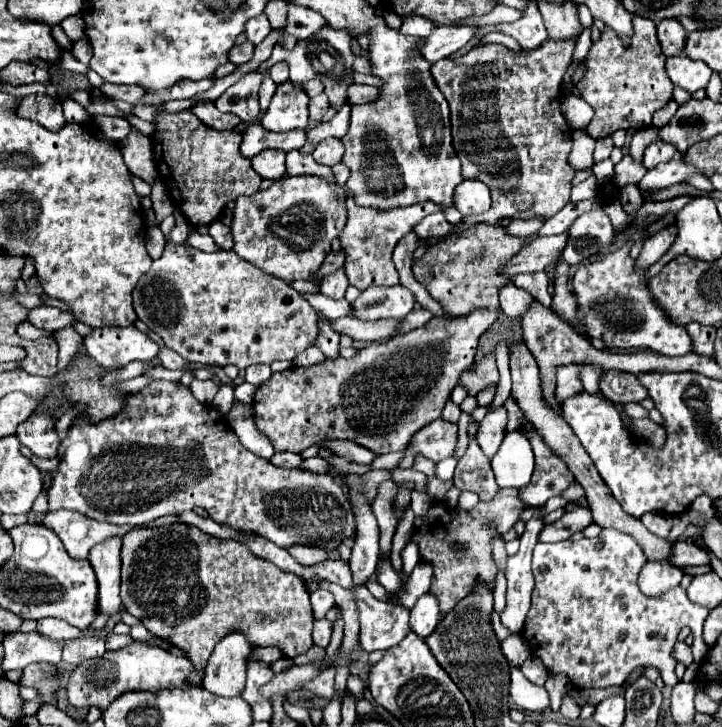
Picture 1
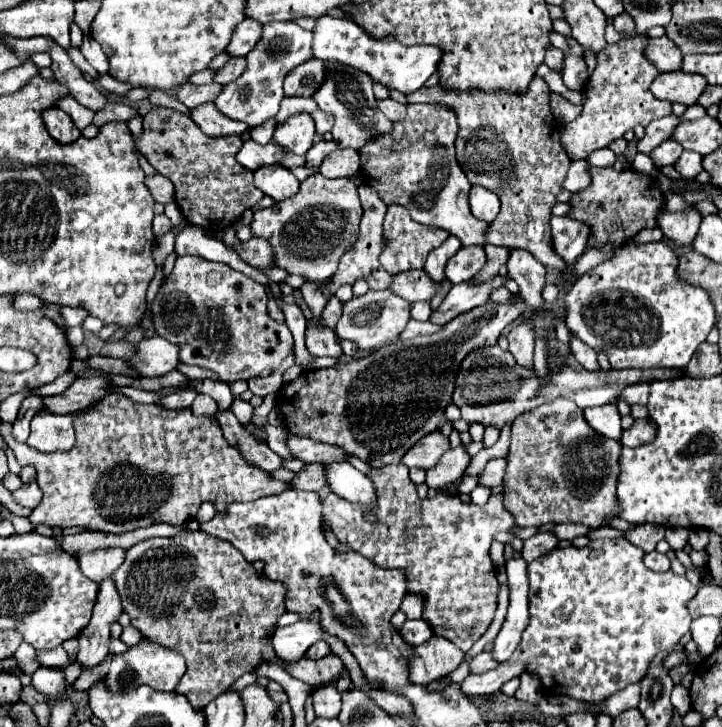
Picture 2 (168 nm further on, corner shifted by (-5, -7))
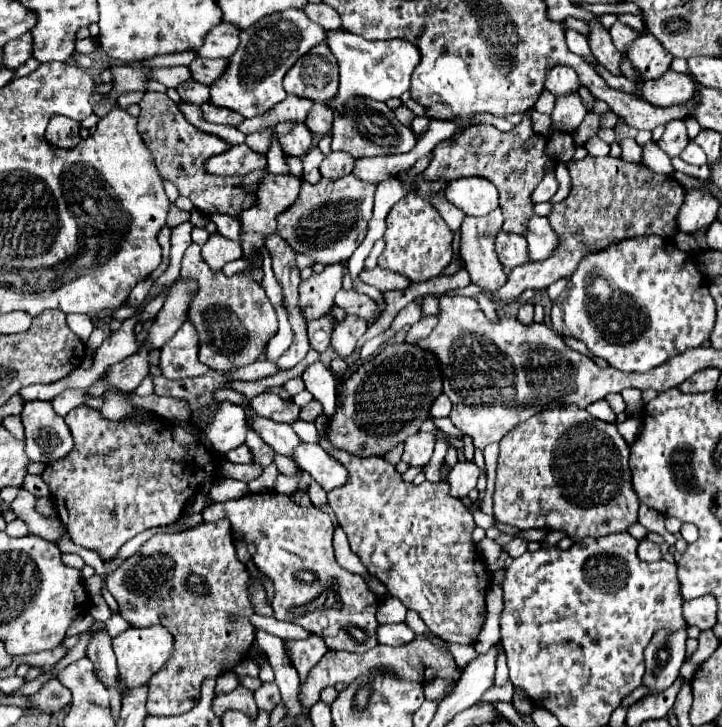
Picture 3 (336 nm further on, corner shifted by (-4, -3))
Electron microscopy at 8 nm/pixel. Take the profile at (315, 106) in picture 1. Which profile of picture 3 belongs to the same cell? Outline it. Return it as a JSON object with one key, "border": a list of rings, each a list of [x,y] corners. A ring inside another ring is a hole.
{"border":[[[315,103],[305,119],[305,125],[315,135],[327,135],[331,131],[331,123],[333,123],[333,113],[325,103]]]}

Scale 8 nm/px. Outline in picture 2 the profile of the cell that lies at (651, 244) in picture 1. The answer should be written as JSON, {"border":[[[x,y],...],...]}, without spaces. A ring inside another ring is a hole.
{"border":[[[688,207],[684,211],[664,211],[658,215],[658,227],[664,231],[666,239],[674,245],[690,245],[696,237],[696,231],[700,227],[702,213],[694,207]]]}

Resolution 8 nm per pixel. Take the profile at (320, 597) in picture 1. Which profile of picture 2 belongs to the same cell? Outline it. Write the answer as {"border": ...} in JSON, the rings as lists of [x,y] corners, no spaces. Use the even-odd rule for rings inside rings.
{"border":[[[314,613],[310,619],[298,621],[290,627],[278,627],[272,637],[272,647],[282,663],[296,663],[296,659],[302,659],[304,651],[308,651],[308,647],[322,635],[324,631],[320,627],[320,617]]]}

